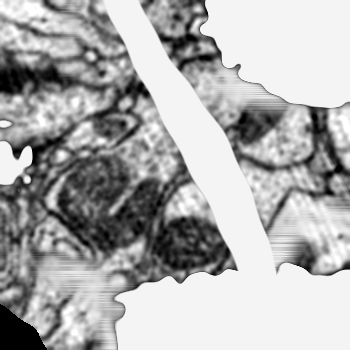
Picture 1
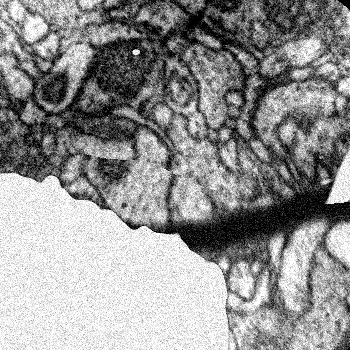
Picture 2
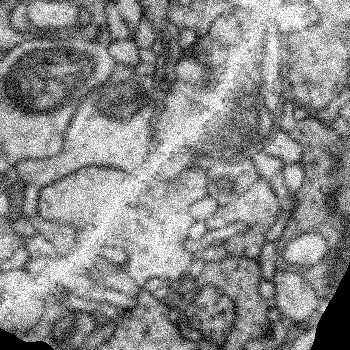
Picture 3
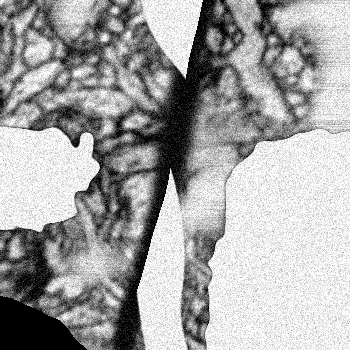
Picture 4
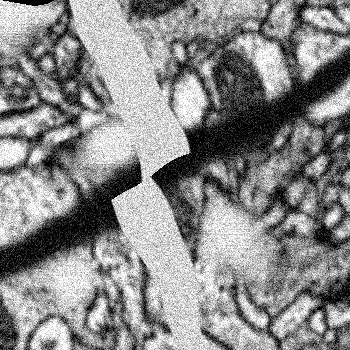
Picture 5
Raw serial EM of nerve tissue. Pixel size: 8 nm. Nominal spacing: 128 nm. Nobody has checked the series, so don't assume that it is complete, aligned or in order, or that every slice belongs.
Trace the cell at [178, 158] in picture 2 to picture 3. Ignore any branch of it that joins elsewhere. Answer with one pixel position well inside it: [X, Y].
[149, 219]

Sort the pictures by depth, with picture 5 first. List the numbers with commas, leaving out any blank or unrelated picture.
5, 1, 3, 2, 4

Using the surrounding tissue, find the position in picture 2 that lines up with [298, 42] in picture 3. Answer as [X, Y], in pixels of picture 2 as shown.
[54, 5]

